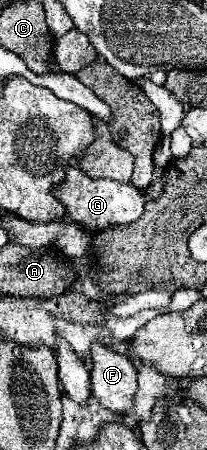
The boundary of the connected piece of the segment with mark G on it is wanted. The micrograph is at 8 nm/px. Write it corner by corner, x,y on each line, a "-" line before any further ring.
68,166
66,180
62,182
62,186
54,190
54,196
66,206
70,220
84,224
92,232
100,232
112,224
134,222
144,212
144,202
146,202
146,198
132,184
122,184
116,180
108,180
108,178
92,180
90,176
86,176
84,172
72,166

